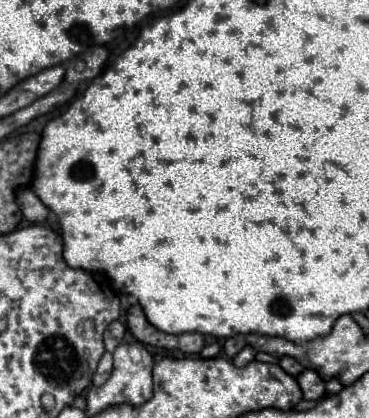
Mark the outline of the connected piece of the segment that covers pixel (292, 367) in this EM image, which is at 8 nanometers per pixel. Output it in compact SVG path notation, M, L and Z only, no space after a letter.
M283 356L281 358L281 368L287 372L287 374L291 374L291 376L299 376L301 372L303 372L303 366L295 360L295 358L289 358L289 356Z

